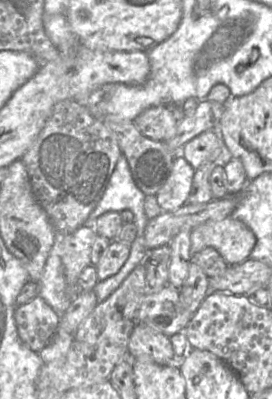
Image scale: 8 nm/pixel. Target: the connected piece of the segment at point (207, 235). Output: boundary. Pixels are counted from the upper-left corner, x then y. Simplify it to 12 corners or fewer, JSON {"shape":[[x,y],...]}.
{"shape":[[228,216],[191,231],[192,256],[215,248],[228,266],[249,259],[256,237]]}

